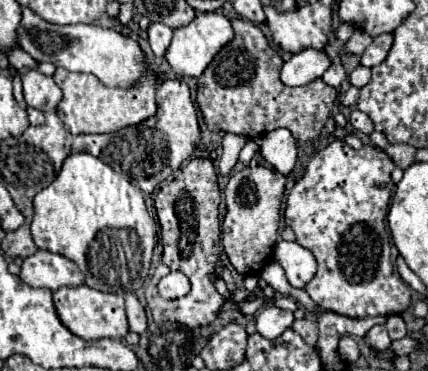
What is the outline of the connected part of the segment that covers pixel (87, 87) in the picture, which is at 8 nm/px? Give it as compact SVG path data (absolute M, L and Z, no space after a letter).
M56 68L52 74L54 82L62 88L64 98L58 104L58 116L66 124L72 134L102 134L102 132L118 132L120 128L134 126L144 122L146 118L156 114L156 74L152 72L150 78L140 80L136 88L106 88L96 76L92 74L76 74L64 68Z

